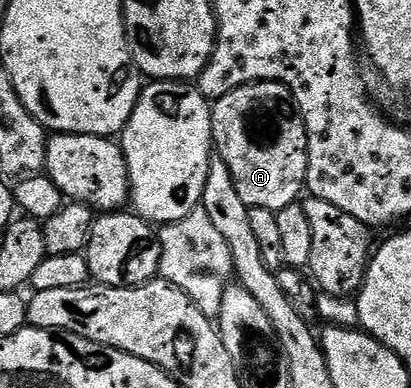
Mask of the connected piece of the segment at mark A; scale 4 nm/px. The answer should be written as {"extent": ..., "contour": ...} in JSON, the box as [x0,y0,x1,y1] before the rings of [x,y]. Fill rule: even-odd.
{"extent":[211,80,309,212],"contour":[[[274,80],[244,84],[231,90],[223,98],[213,100],[211,111],[216,155],[227,162],[227,170],[231,170],[231,178],[235,178],[235,190],[239,190],[239,198],[243,198],[245,205],[250,209],[262,208],[278,212],[289,204],[298,203],[300,196],[297,195],[305,188],[309,147],[305,123],[293,102],[291,90]]]}

